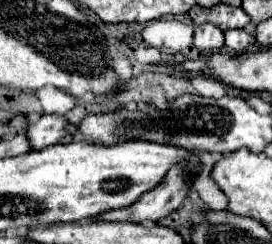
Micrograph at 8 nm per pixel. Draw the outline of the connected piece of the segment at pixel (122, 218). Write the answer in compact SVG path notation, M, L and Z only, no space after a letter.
M169 170L165 176L165 182L157 186L157 190L151 190L149 194L143 194L133 206L121 208L121 210L109 210L99 216L95 216L97 222L157 222L163 216L171 214L179 208L181 200L187 196L189 186L181 178L181 170Z

